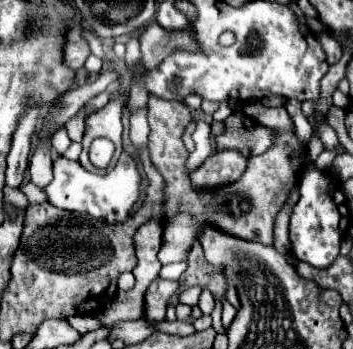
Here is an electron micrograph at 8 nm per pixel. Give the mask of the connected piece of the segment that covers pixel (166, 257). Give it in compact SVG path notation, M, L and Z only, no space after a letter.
M150 96L148 100L148 124L150 124L150 136L148 136L148 148L150 158L158 172L166 180L166 226L164 226L164 244L158 252L158 260L162 264L180 262L188 256L192 242L198 236L198 220L214 220L224 232L234 232L234 236L242 236L244 240L254 240L260 244L272 244L274 240L274 222L276 214L288 200L290 192L300 182L300 172L306 168L306 144L298 140L294 122L284 106L280 108L268 108L262 102L246 102L242 112L256 120L262 126L268 126L276 132L274 146L264 152L262 156L250 158L248 168L242 174L242 178L226 188L214 190L214 192L198 192L190 186L190 180L186 176L186 156L188 150L182 144L182 132L192 120L192 114L188 112L184 102L178 100L164 100L158 96Z

